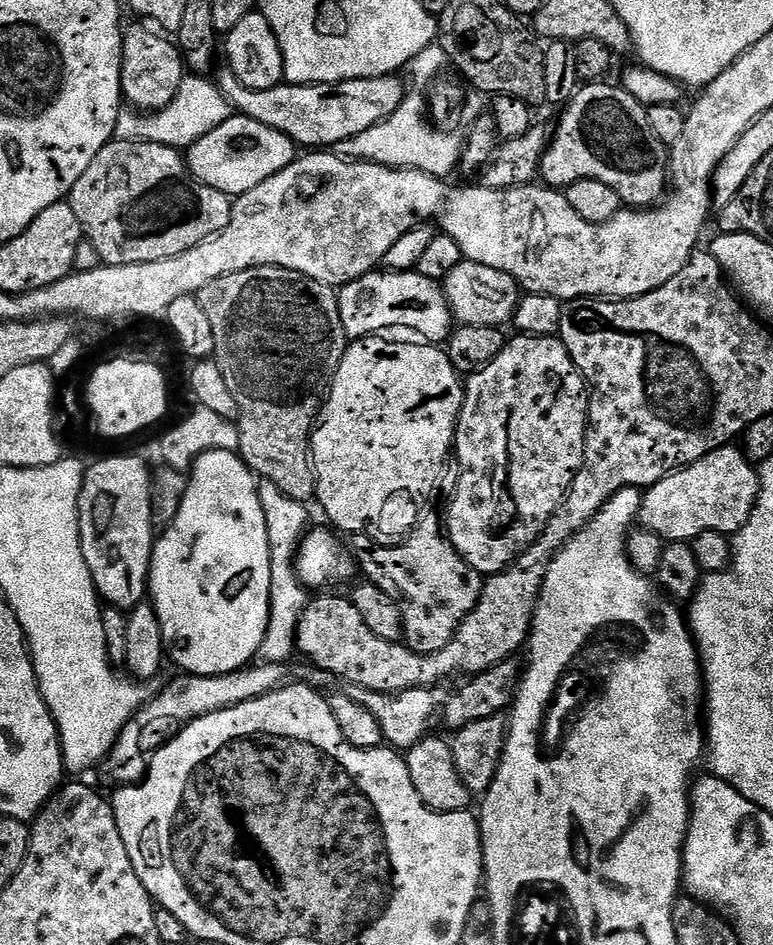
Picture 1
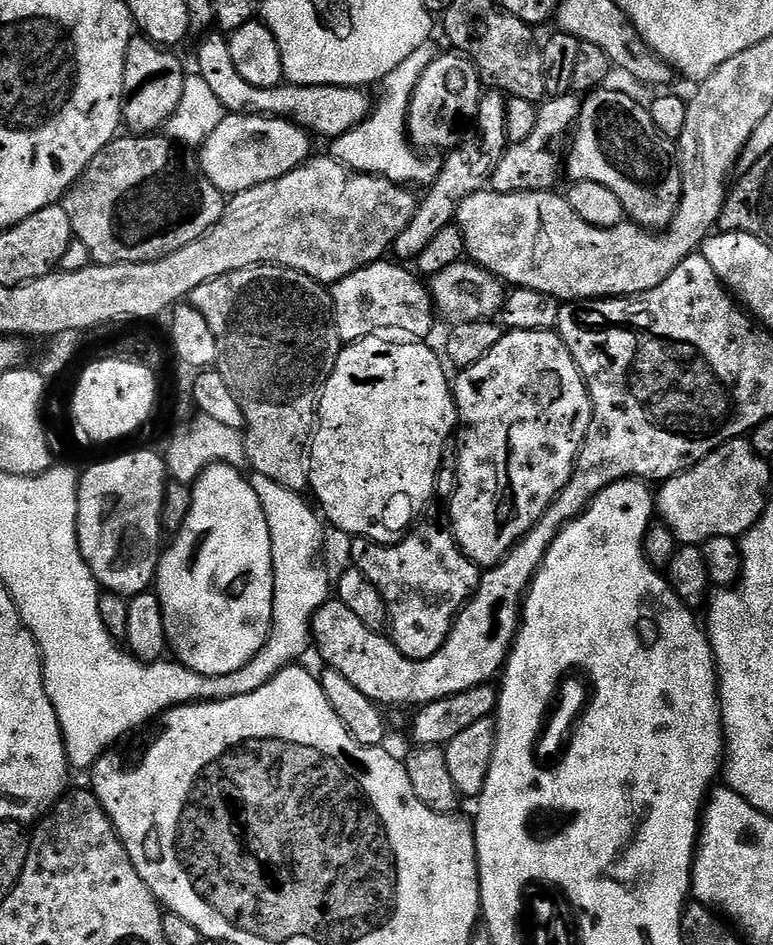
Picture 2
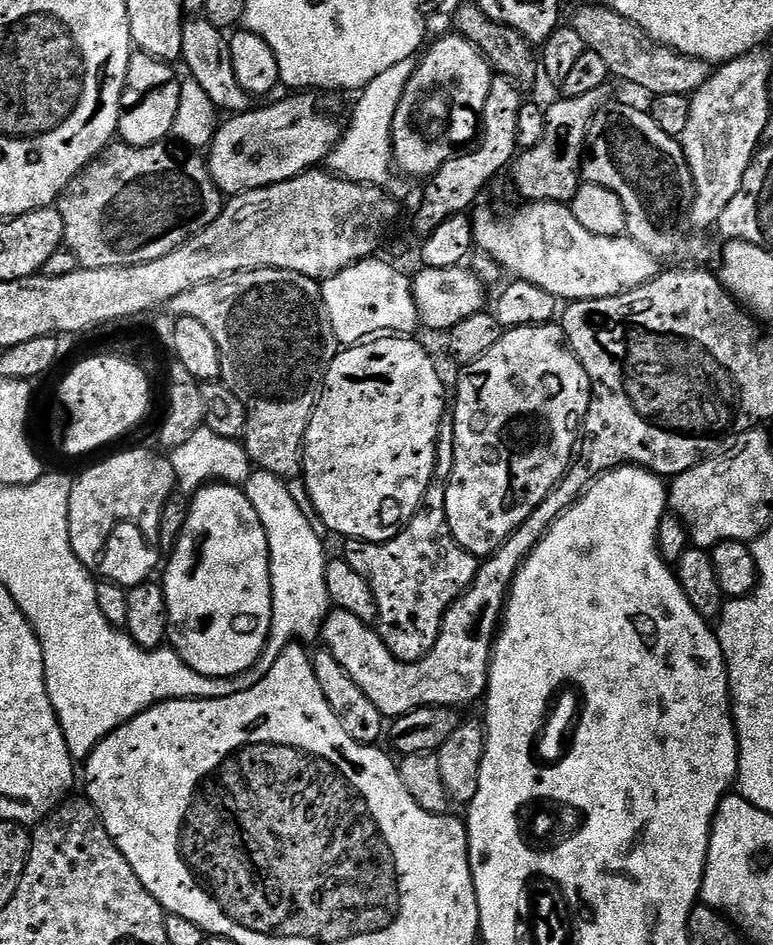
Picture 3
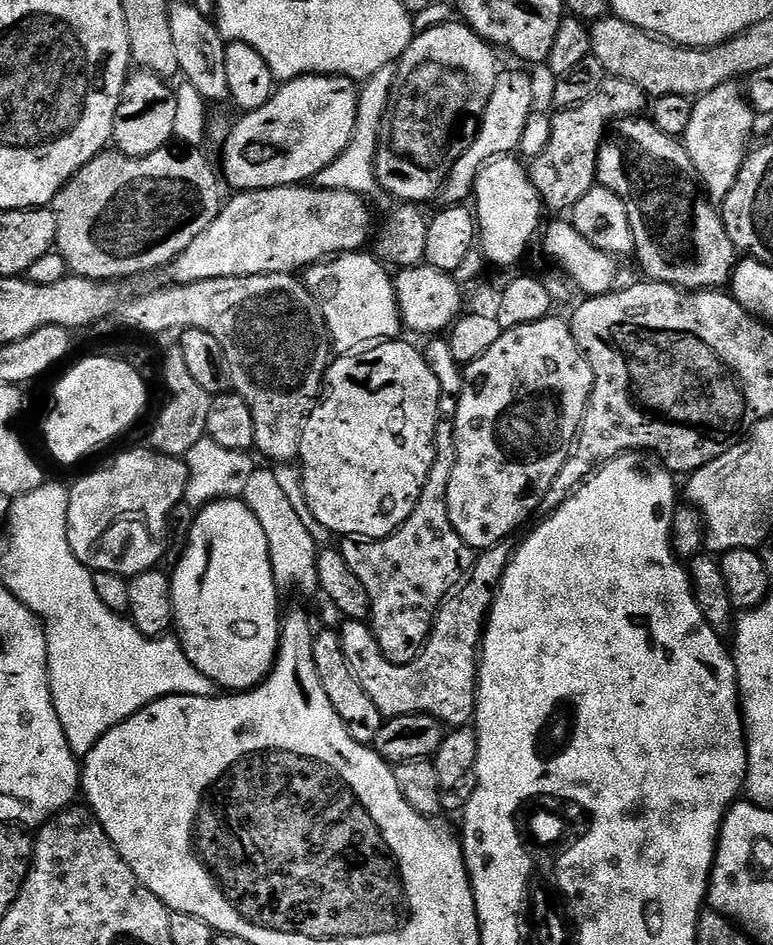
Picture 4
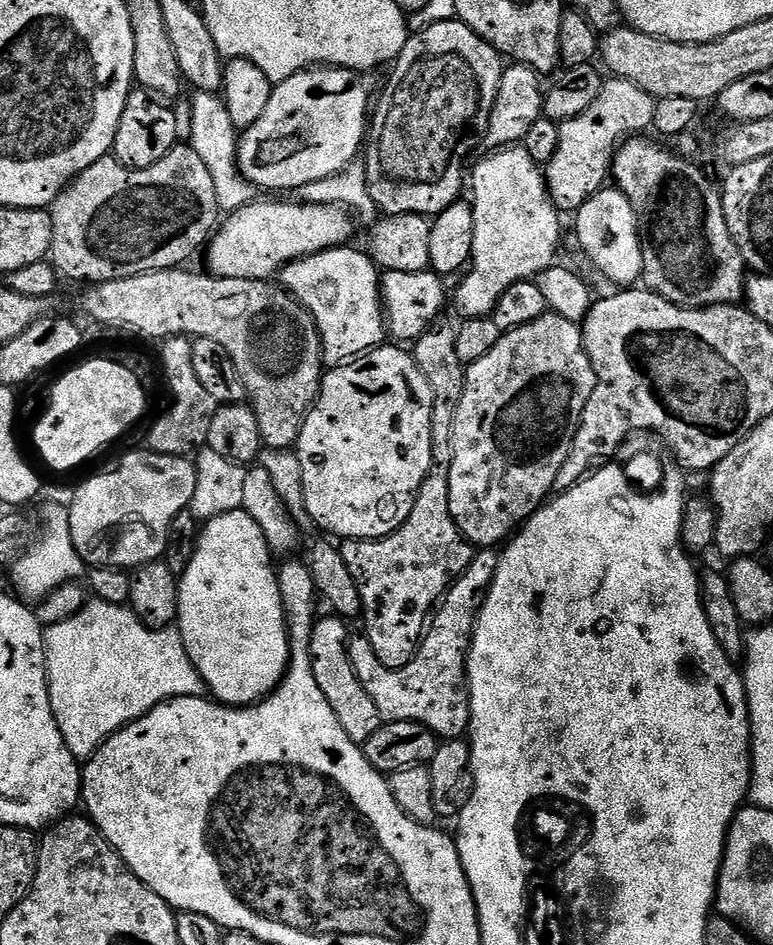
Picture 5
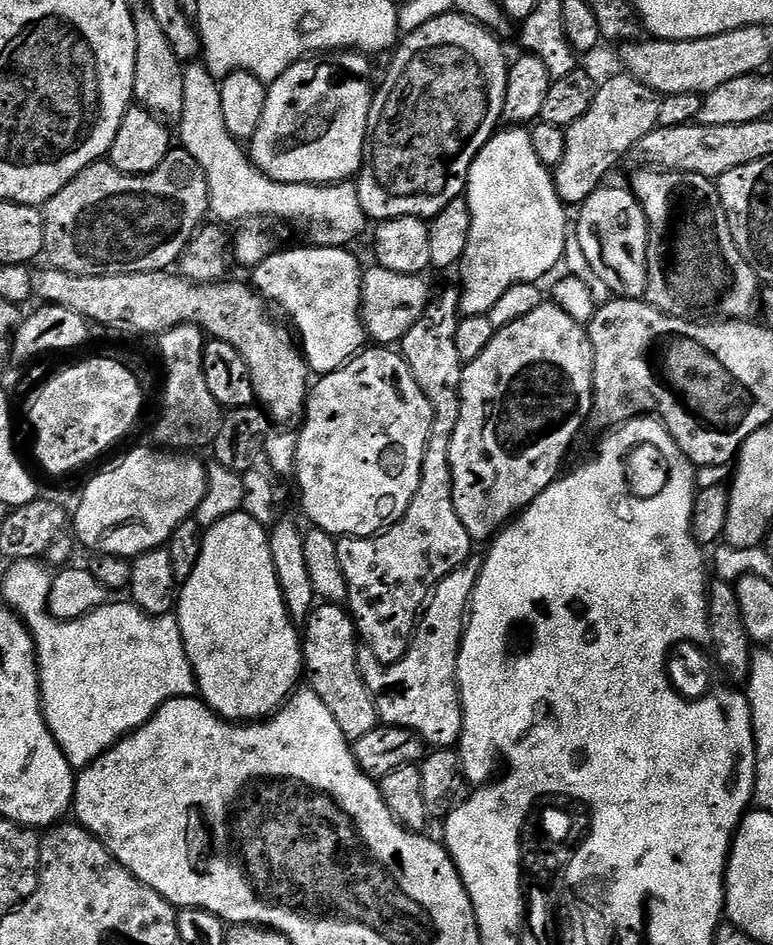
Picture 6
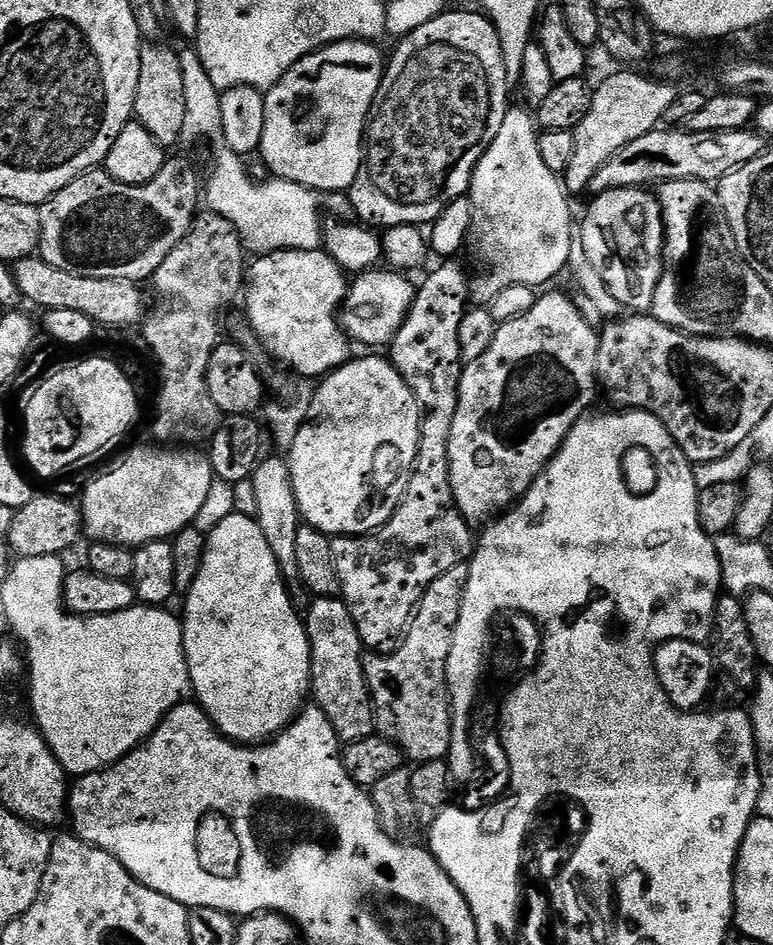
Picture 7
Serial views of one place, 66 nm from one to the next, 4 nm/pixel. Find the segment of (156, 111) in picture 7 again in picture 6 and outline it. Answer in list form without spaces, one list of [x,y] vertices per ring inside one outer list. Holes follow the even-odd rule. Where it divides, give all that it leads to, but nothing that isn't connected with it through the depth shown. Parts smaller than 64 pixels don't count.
[[[145,7],[134,15],[134,34],[136,35],[136,53],[134,54],[134,90],[135,103],[147,112],[163,118],[168,122],[179,121],[184,101],[185,65],[174,54],[158,18]]]

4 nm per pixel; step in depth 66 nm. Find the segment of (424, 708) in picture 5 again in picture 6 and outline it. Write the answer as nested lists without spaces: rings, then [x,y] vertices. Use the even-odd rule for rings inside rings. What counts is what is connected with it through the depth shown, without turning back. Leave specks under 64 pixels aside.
[[[473,554],[458,570],[450,570],[438,582],[418,621],[409,650],[397,664],[385,666],[366,647],[358,651],[358,670],[376,700],[377,717],[387,727],[417,732],[425,745],[436,750],[448,750],[460,743],[464,711],[460,705],[460,688],[456,685],[456,666],[472,595],[483,565],[484,556]]]

